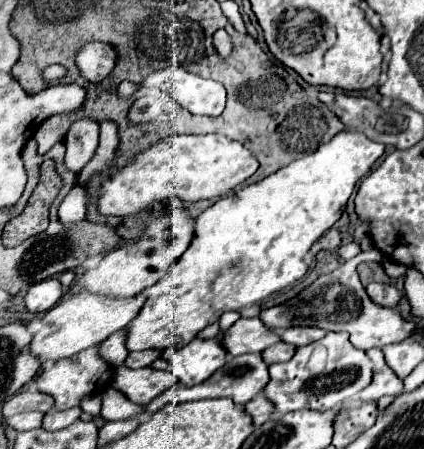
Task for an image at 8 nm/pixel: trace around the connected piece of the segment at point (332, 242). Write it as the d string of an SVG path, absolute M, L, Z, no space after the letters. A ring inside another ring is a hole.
M329 229L317 243L315 247L311 249L311 253L315 255L319 249L337 249L341 245L341 233L337 229Z

